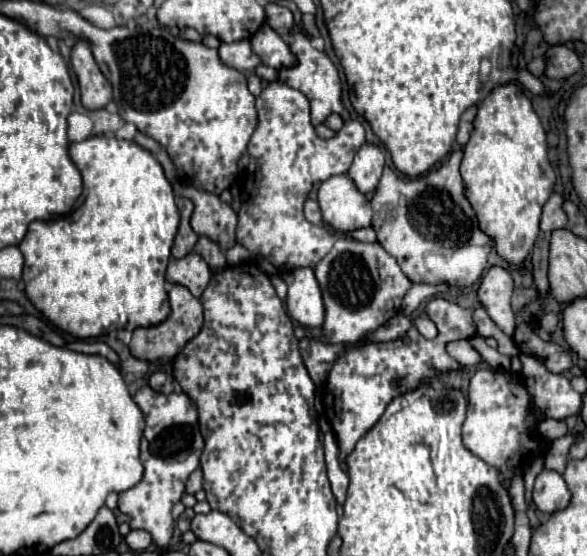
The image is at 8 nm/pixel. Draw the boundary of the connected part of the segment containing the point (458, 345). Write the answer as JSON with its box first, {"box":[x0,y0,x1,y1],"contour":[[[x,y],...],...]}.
{"box":[447,340,481,366],"contour":[[[457,340],[457,342],[451,342],[447,346],[447,352],[457,360],[461,362],[463,366],[479,366],[481,364],[481,356],[479,352],[467,344],[467,340]]]}

